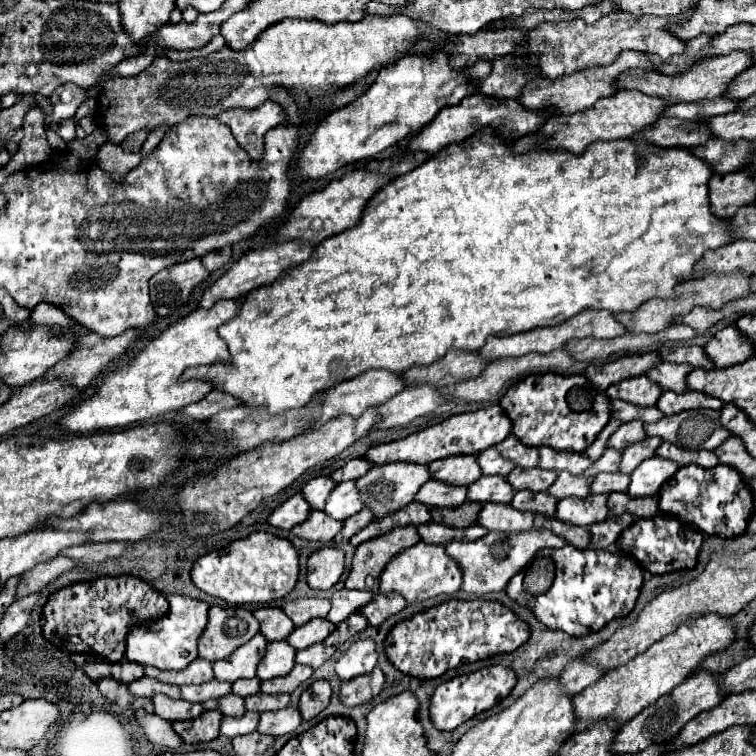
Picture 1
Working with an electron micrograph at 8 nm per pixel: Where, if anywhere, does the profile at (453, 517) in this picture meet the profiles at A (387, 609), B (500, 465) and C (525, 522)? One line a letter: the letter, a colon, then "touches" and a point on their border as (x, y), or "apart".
A: apart
B: apart
C: touches (478, 513)

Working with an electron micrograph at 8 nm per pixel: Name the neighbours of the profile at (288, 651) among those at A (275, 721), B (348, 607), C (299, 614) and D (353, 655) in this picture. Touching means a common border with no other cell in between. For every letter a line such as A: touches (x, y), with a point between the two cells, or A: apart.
A: apart
B: apart
C: apart
D: apart

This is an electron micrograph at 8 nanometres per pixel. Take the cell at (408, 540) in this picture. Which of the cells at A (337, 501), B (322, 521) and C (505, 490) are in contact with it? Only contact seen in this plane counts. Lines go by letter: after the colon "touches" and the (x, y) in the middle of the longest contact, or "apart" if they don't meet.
A: apart
B: apart
C: apart

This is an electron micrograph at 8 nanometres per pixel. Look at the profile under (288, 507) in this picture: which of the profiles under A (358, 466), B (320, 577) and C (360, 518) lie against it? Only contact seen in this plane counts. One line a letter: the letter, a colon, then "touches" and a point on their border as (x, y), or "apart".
A: apart
B: apart
C: apart

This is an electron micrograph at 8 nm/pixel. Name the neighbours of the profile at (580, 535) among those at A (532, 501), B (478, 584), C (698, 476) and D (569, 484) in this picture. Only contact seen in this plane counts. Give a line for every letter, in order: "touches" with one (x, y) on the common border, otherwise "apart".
A: touches (547, 515)
B: touches (555, 534)
C: apart
D: apart

